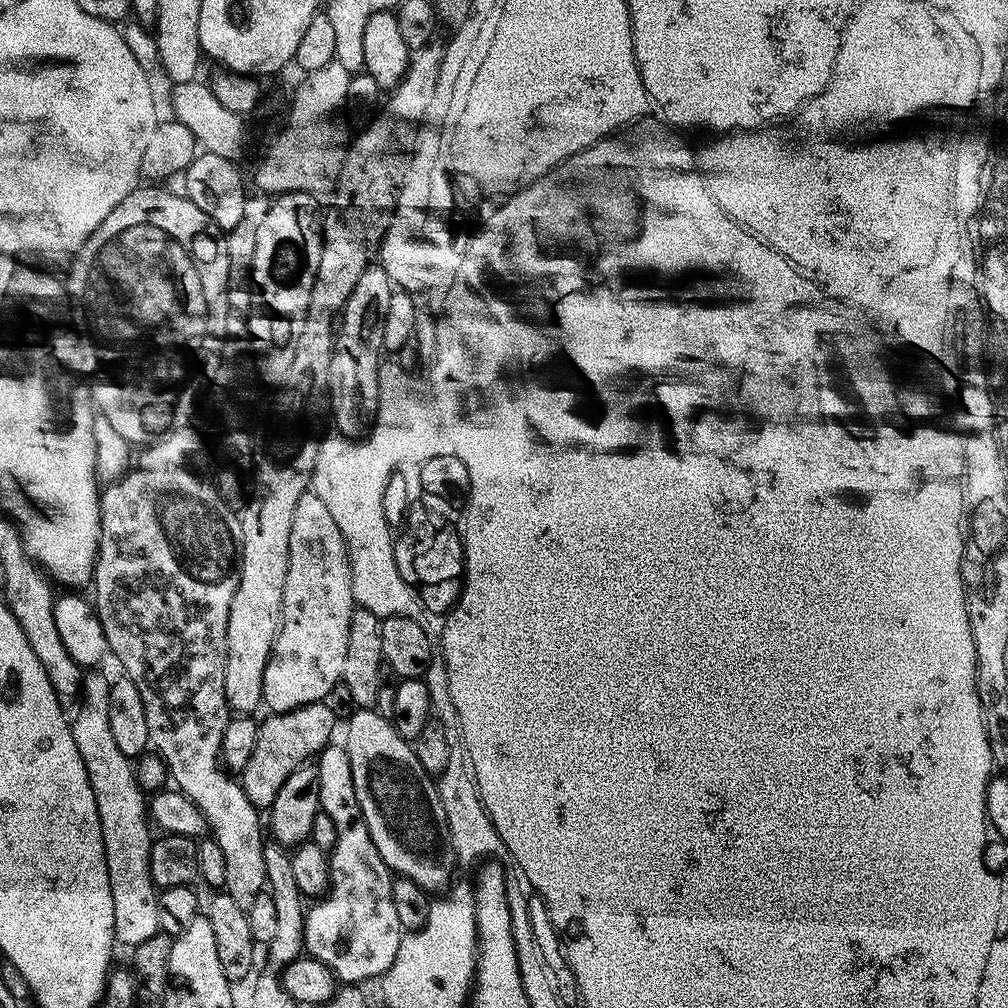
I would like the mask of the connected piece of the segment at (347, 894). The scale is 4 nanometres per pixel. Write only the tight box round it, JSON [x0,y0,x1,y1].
[304,747,406,986]

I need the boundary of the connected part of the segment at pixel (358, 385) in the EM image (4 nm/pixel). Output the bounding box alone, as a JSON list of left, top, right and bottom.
[330,266,394,438]

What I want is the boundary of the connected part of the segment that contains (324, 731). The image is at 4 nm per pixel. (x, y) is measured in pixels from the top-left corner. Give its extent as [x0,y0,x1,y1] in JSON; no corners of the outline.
[242,702,338,810]

